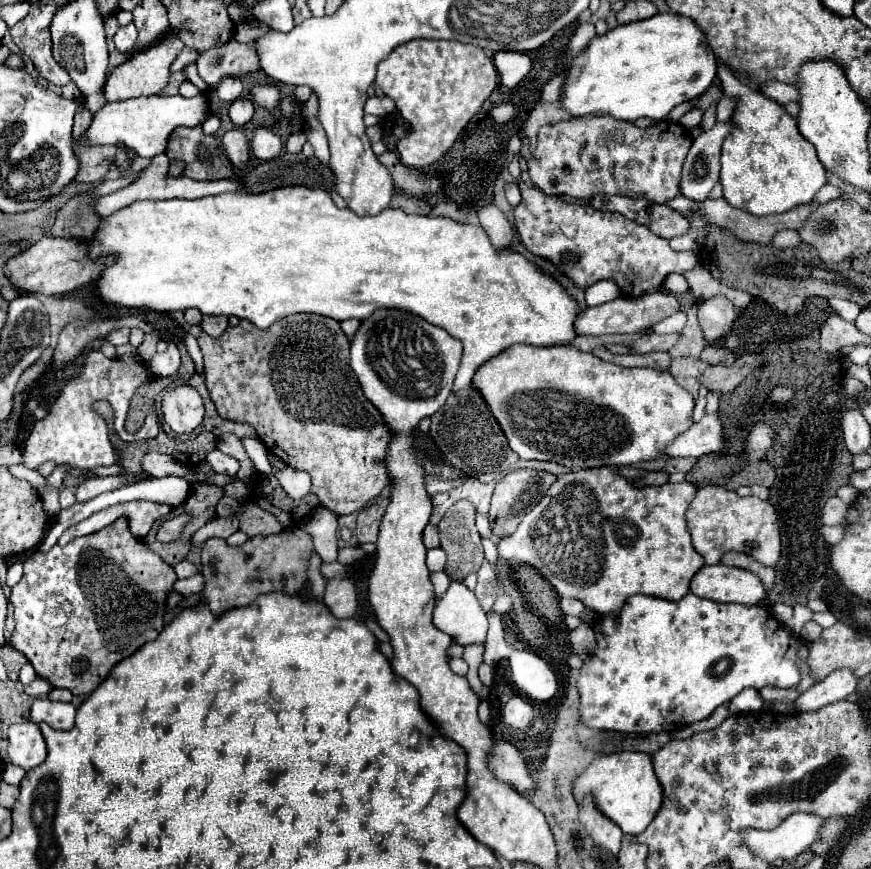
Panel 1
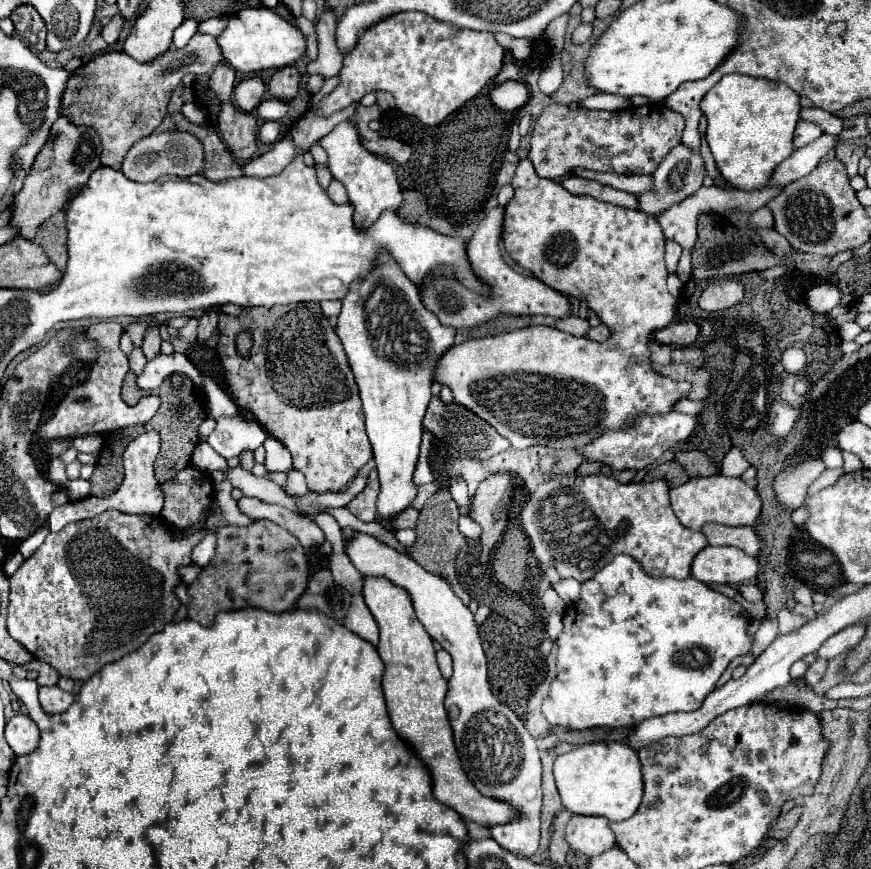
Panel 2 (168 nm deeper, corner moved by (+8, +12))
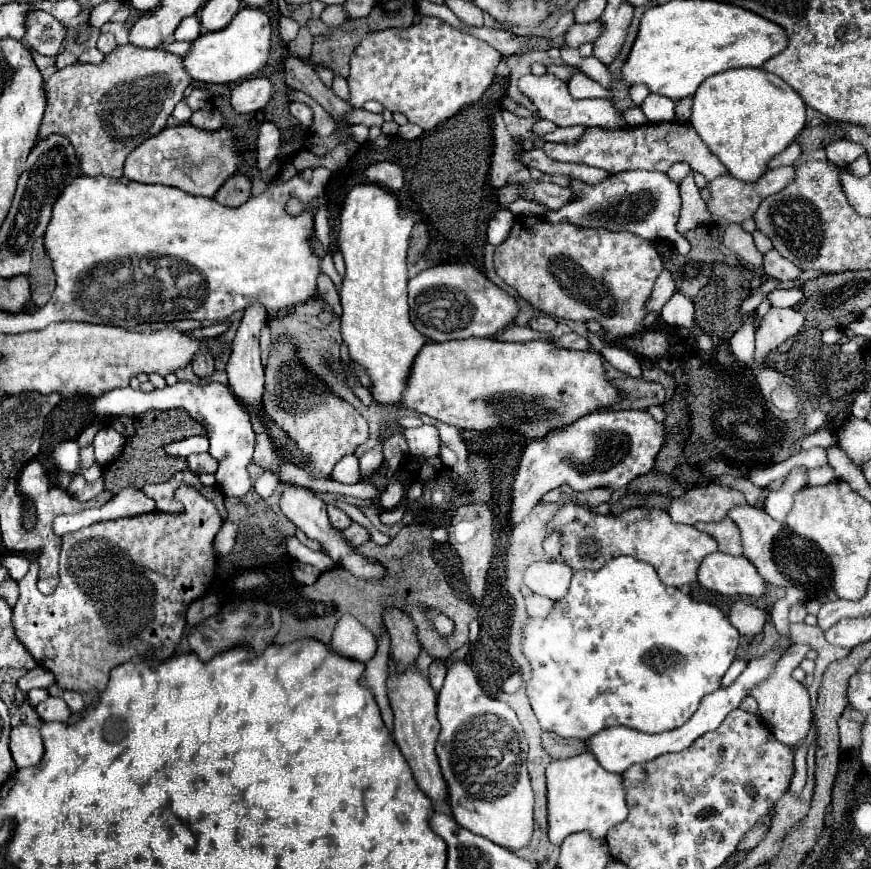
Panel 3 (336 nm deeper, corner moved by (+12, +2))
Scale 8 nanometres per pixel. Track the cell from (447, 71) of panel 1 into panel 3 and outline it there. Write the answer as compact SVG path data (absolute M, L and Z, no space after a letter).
M426 16L410 28L390 28L368 34L350 58L352 108L376 100L390 112L402 112L408 122L432 130L468 104L480 100L494 80L502 54L490 44L464 34L440 18Z

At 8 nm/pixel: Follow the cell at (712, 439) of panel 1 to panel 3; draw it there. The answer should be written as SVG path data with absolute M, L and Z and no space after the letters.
M646 410L592 412L560 432L550 432L544 436L544 440L528 442L512 484L510 524L516 526L546 492L562 484L570 484L574 490L600 486L618 490L630 484L634 478L654 468L656 456L664 442L664 422L656 422Z

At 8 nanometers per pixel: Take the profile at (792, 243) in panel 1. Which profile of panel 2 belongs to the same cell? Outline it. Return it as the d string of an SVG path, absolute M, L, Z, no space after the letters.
M766 206L752 212L748 218L748 228L752 228L752 230L764 230L764 228L772 228L772 226L774 226L774 218Z

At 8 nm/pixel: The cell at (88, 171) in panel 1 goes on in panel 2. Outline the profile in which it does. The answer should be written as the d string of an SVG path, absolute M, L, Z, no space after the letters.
M62 116L52 124L48 142L36 156L20 194L16 194L14 204L10 206L10 226L18 228L18 236L32 240L42 222L66 206L72 190L84 186L90 174L100 166L100 152L102 142L92 128L74 126Z

